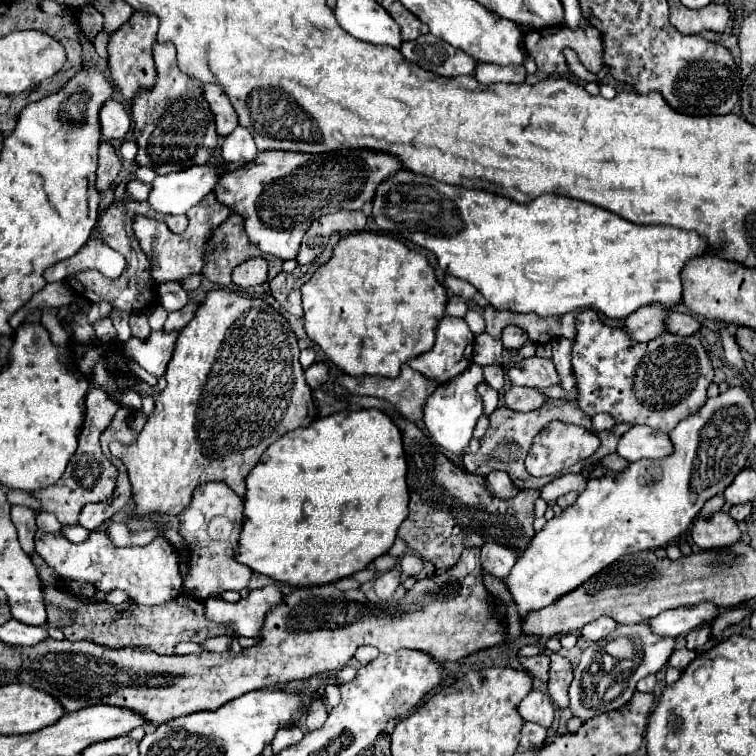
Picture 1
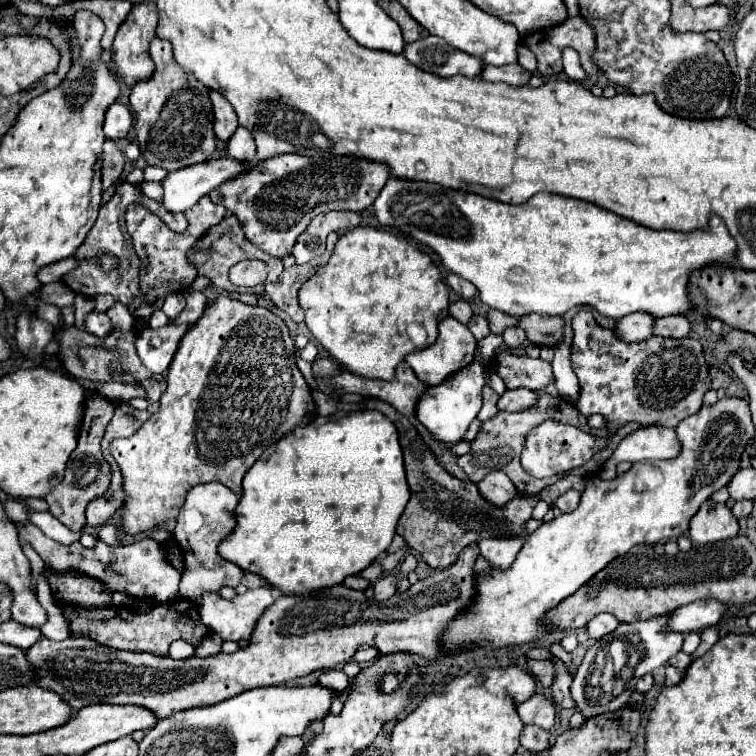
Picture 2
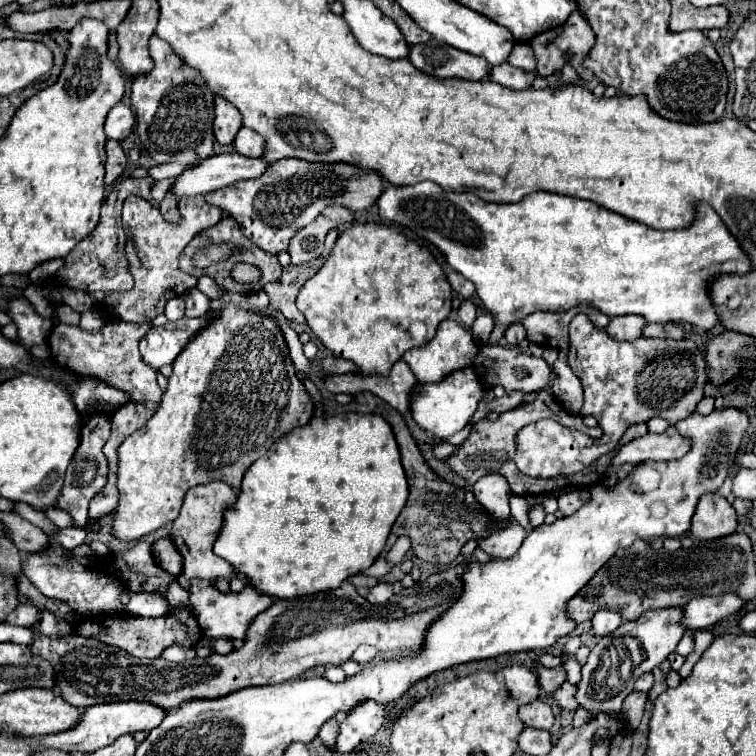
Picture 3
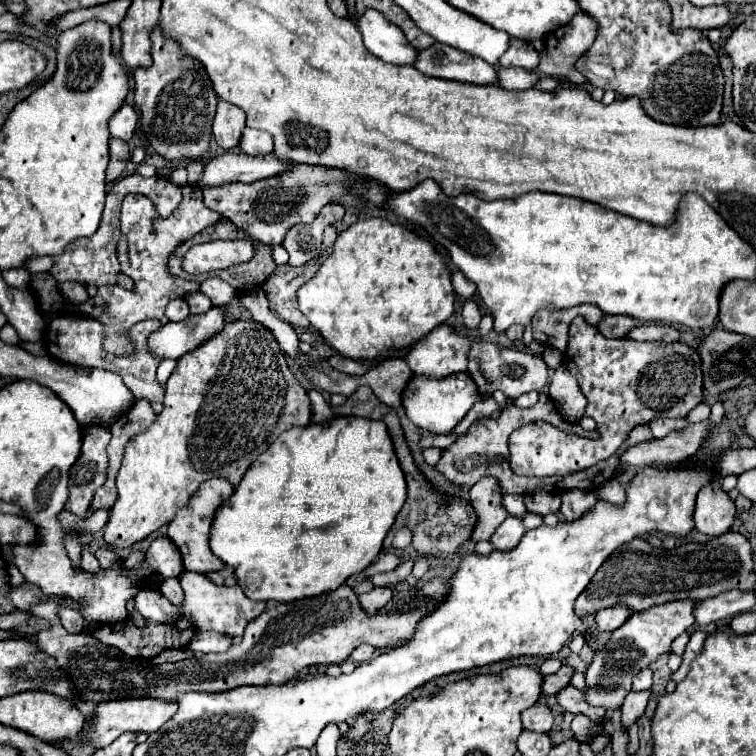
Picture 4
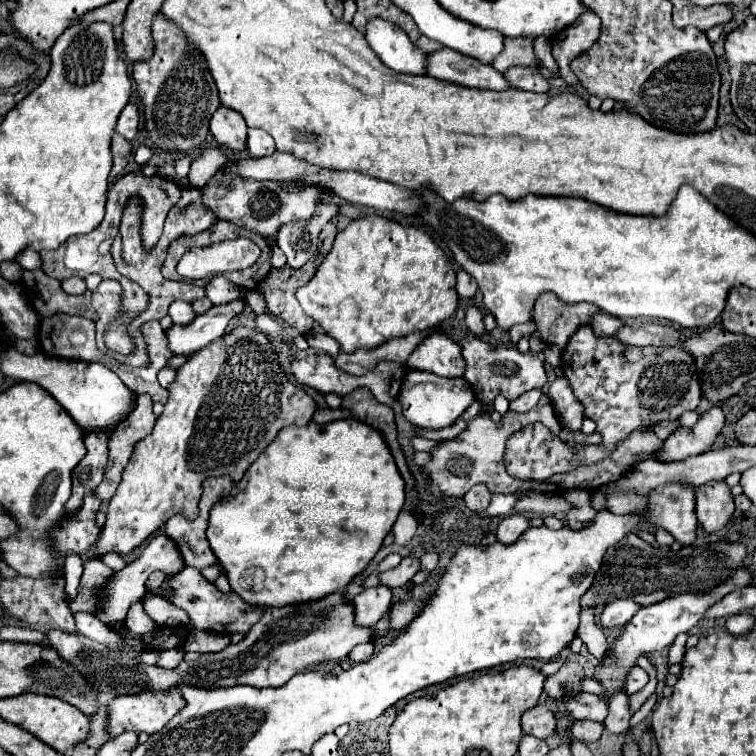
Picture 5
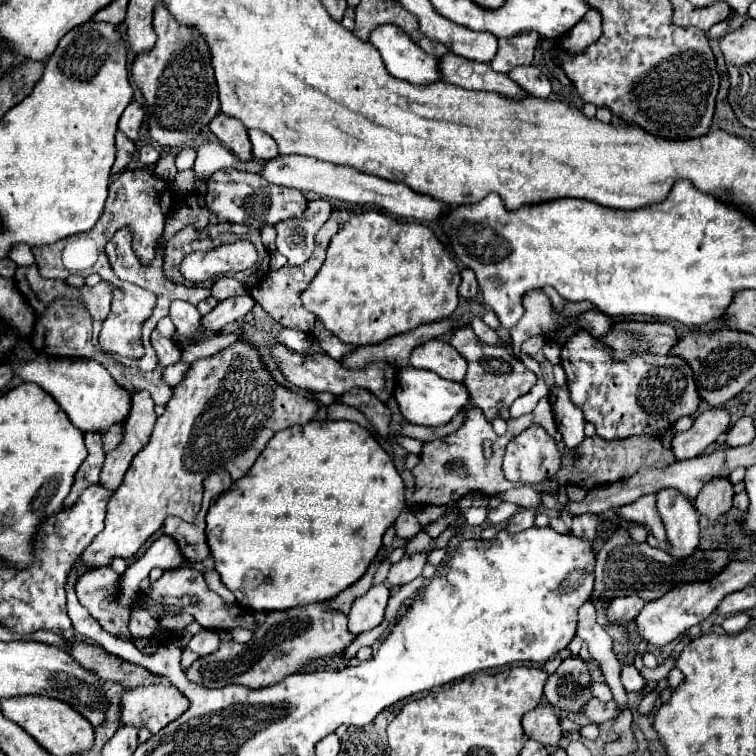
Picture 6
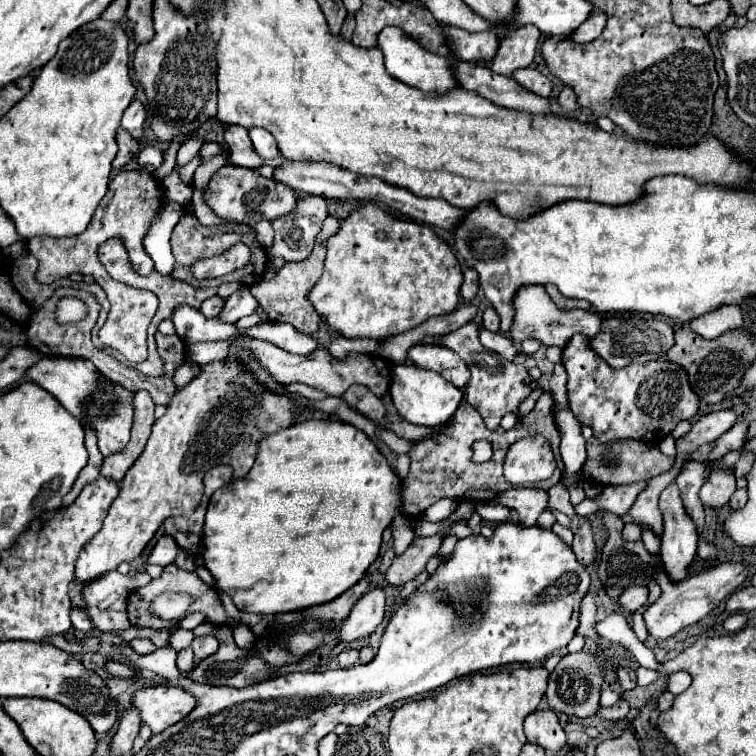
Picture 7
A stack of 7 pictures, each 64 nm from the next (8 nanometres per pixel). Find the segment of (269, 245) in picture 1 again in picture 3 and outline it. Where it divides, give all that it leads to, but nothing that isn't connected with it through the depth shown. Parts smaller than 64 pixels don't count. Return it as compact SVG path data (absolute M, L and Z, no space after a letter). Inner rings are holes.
M282 158L272 162L260 178L240 180L240 184L220 188L220 192L208 192L206 200L208 204L234 216L246 238L250 238L264 252L276 256L286 252L292 236L310 224L324 208L344 206L352 212L364 210L378 200L382 188L384 178L378 172L366 172L354 164L324 164L300 158Z

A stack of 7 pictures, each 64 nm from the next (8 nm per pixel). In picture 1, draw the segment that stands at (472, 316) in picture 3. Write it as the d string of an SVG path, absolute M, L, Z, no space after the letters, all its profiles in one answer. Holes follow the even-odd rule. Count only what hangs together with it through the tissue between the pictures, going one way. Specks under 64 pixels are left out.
M452 296L448 300L448 304L446 304L446 314L458 316L458 318L462 318L466 314L466 310L468 310L468 304L462 298L458 298L458 296Z

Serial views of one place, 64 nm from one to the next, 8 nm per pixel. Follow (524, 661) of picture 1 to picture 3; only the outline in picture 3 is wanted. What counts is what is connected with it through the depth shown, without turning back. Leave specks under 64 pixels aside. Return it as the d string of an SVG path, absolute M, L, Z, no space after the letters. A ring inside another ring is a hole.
M536 664L536 670L538 674L538 682L540 686L546 690L546 692L554 692L564 680L566 680L566 670L564 666L556 666L556 668L546 668L542 664Z

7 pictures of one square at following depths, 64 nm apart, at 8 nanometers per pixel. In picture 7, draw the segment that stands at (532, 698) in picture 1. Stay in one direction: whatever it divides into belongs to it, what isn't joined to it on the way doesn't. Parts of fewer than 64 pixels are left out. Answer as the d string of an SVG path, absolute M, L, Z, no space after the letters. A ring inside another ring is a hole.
M536 710L526 716L524 732L528 742L540 744L544 750L558 752L566 746L566 734L552 710Z

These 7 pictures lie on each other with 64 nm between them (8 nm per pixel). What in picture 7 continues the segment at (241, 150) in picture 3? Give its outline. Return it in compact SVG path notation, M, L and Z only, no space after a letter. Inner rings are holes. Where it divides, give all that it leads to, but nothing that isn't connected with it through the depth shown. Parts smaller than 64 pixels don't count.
M250 128L248 132L250 132L250 138L252 138L252 142L254 142L254 150L256 150L256 154L258 154L262 160L270 162L270 160L278 158L280 152L278 152L276 140L272 140L272 134L270 134L270 132L266 132L264 128Z

